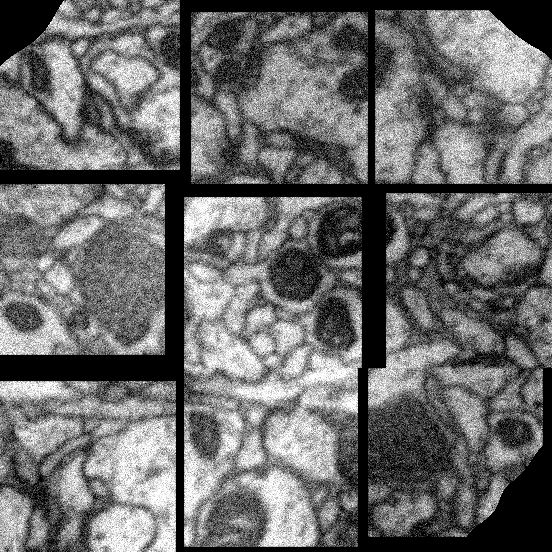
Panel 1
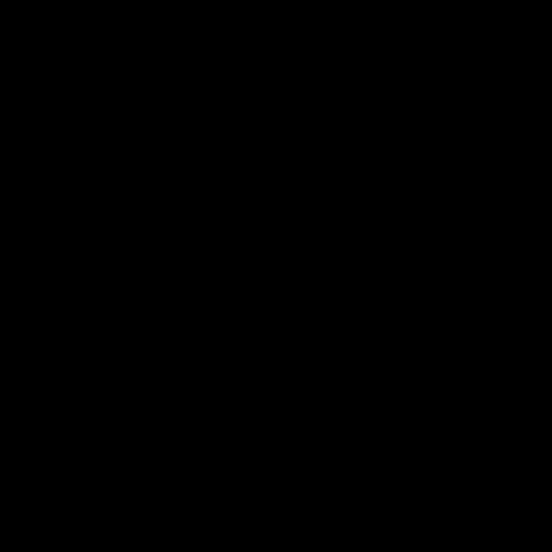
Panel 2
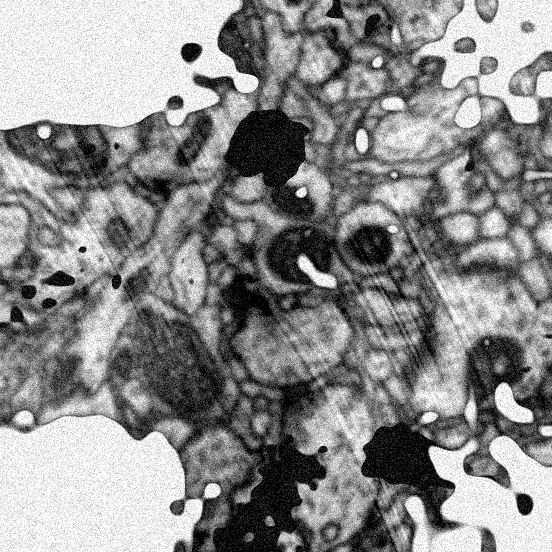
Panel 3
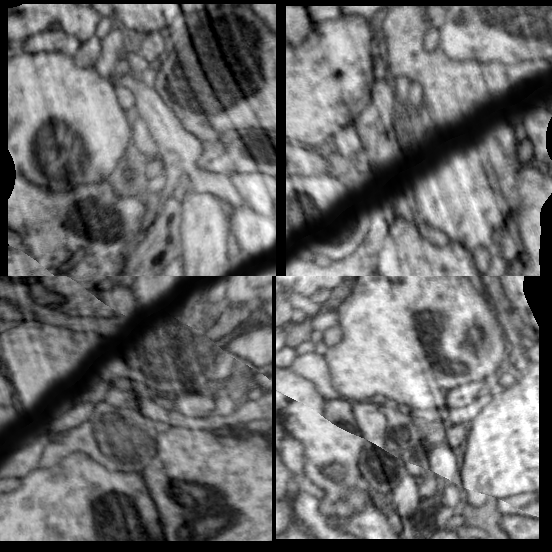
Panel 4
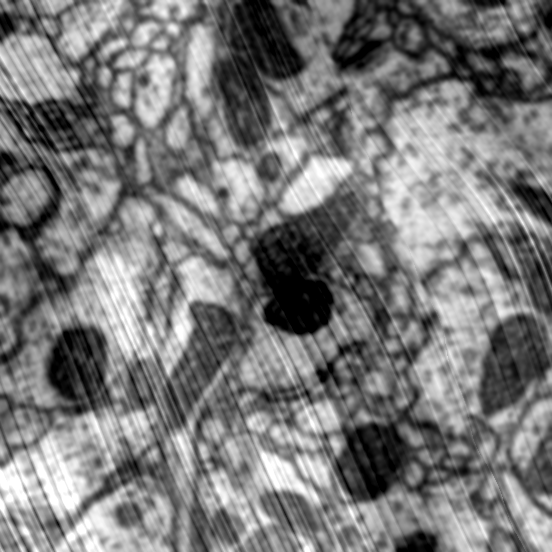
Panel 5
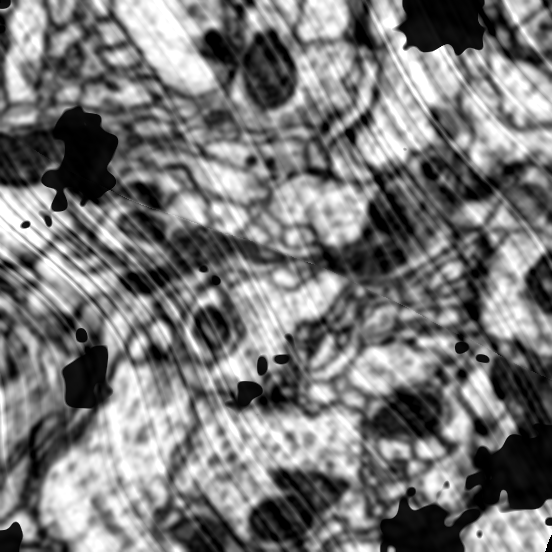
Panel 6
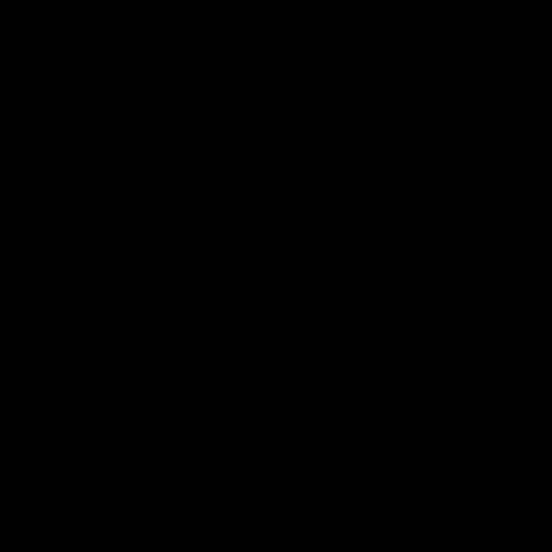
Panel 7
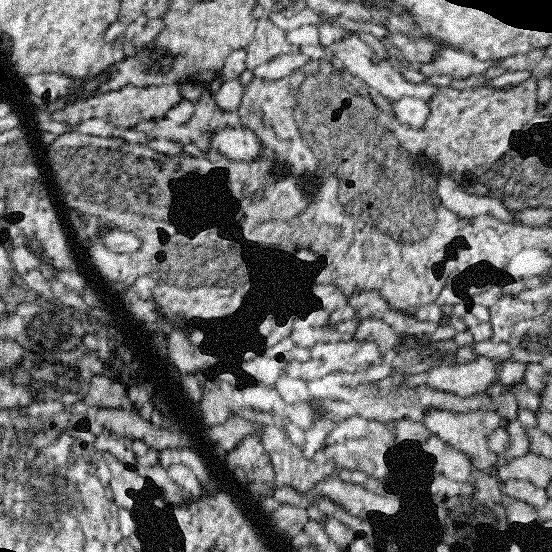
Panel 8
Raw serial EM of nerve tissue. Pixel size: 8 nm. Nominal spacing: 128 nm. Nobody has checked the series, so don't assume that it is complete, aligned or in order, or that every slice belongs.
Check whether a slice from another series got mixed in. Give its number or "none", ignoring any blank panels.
8

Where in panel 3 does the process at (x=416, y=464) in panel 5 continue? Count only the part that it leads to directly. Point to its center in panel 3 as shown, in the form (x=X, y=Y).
(x=404, y=535)

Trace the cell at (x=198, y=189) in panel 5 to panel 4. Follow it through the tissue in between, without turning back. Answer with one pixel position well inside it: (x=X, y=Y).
(x=258, y=234)

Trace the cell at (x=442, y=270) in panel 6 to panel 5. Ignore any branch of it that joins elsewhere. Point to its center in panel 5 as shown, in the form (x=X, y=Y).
(x=259, y=422)

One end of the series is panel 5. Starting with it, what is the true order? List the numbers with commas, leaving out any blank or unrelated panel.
5, 6, 4, 1, 3

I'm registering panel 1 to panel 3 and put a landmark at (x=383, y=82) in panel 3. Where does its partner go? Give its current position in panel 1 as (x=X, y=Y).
(x=507, y=325)

